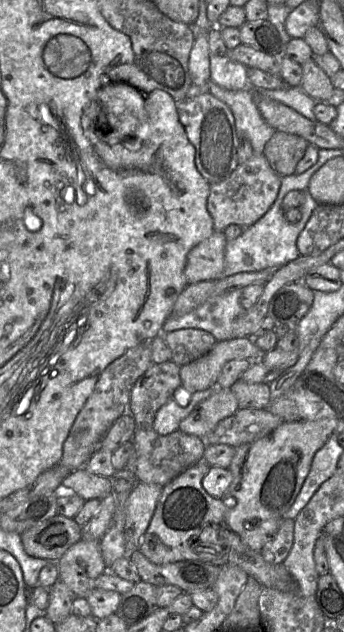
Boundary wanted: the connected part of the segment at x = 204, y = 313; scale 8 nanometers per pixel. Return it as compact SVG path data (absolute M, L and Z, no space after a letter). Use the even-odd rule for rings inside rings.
M232 289L209 298L187 314L170 316L161 334L195 328L209 332L217 342L233 339L233 324L245 311L240 303L241 293L241 289Z

